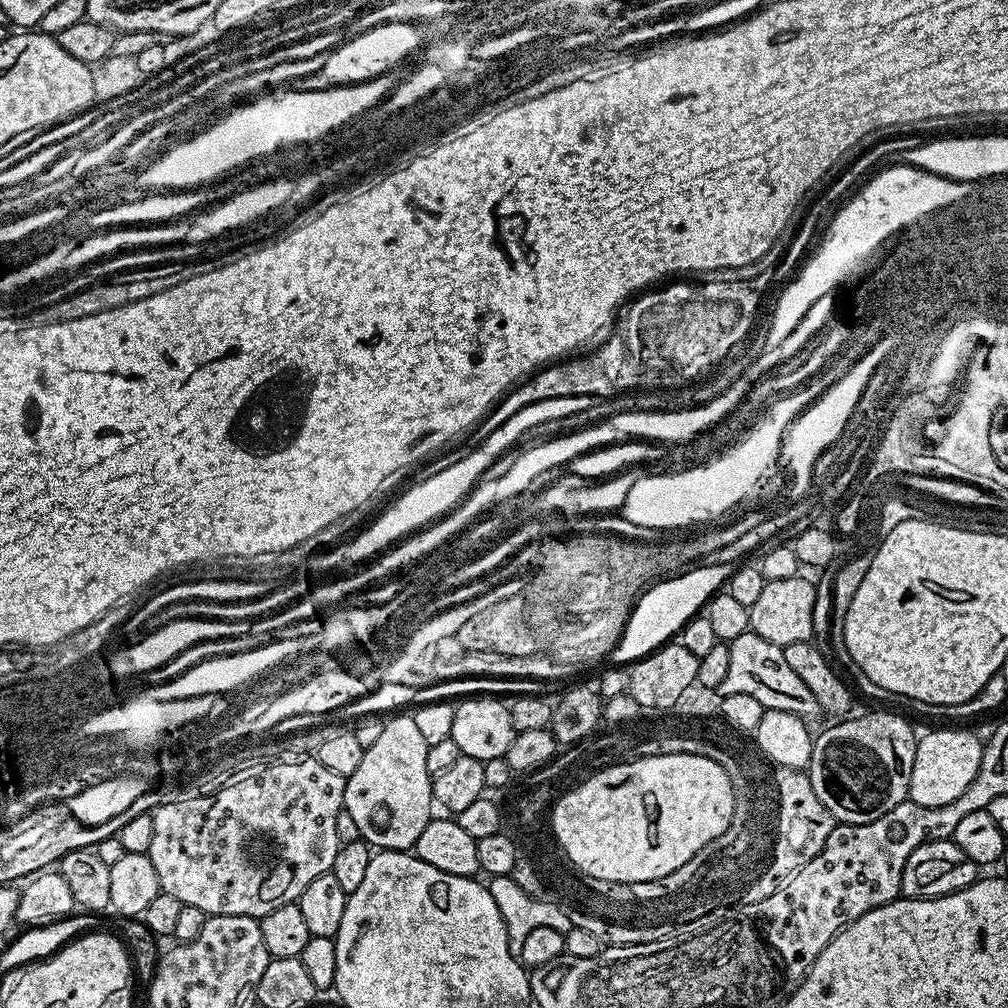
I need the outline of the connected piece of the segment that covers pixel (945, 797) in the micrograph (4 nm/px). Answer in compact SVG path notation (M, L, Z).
M940 726L937 732L928 732L919 737L914 754L914 766L910 774L908 799L918 802L918 806L946 806L946 802L954 802L974 782L978 774L978 766L982 762L984 744L972 732L963 732L960 726Z

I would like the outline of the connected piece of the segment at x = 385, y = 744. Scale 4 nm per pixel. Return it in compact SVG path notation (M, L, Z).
M396 714L385 723L382 734L374 741L374 746L364 750L358 770L344 781L344 807L360 831L361 837L373 849L390 852L406 852L415 849L418 834L434 819L434 801L432 798L432 777L426 770L428 743L422 738L415 719L408 714Z

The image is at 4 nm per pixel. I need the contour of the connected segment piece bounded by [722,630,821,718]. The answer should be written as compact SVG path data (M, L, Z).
M754 631L743 632L738 638L734 638L729 644L730 650L730 670L726 670L726 678L722 685L725 693L749 692L755 696L767 710L782 710L801 718L809 718L815 712L821 711L818 698L810 694L810 686L794 674L790 662L786 662L786 654L781 645L774 642L766 642Z

